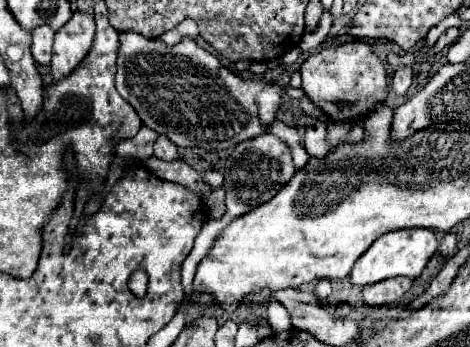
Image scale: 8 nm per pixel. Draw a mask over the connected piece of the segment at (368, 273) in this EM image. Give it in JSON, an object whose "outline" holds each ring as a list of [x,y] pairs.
{"outline":[[[398,230],[396,234],[384,234],[384,238],[378,238],[374,244],[356,260],[356,266],[350,272],[352,284],[366,286],[366,284],[376,284],[386,278],[394,276],[408,276],[408,278],[418,278],[424,266],[428,264],[430,256],[436,252],[438,242],[436,234],[432,230]]]}

